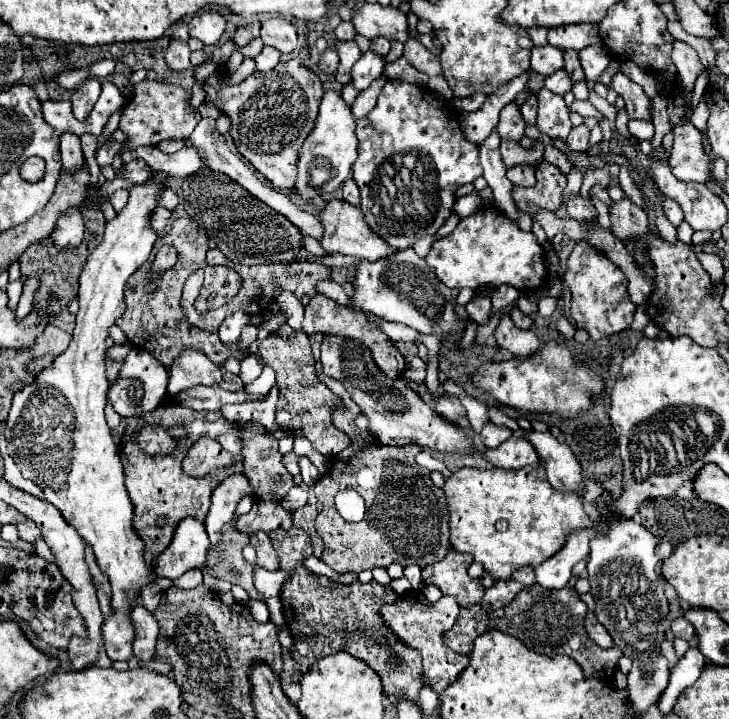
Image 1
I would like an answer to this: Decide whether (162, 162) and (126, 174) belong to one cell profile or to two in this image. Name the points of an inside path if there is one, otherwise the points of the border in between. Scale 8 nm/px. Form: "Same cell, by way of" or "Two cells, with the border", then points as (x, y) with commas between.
Two cells, with the border (124, 163), (130, 162), (135, 158), (140, 158), (143, 159), (150, 166), (150, 169), (153, 170)

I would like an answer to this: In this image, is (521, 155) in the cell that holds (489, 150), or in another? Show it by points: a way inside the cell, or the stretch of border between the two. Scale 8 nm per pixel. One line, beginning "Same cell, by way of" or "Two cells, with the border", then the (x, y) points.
Two cells, with the border (502, 139), (500, 145), (500, 153), (503, 162), (505, 163), (505, 166), (508, 169)

